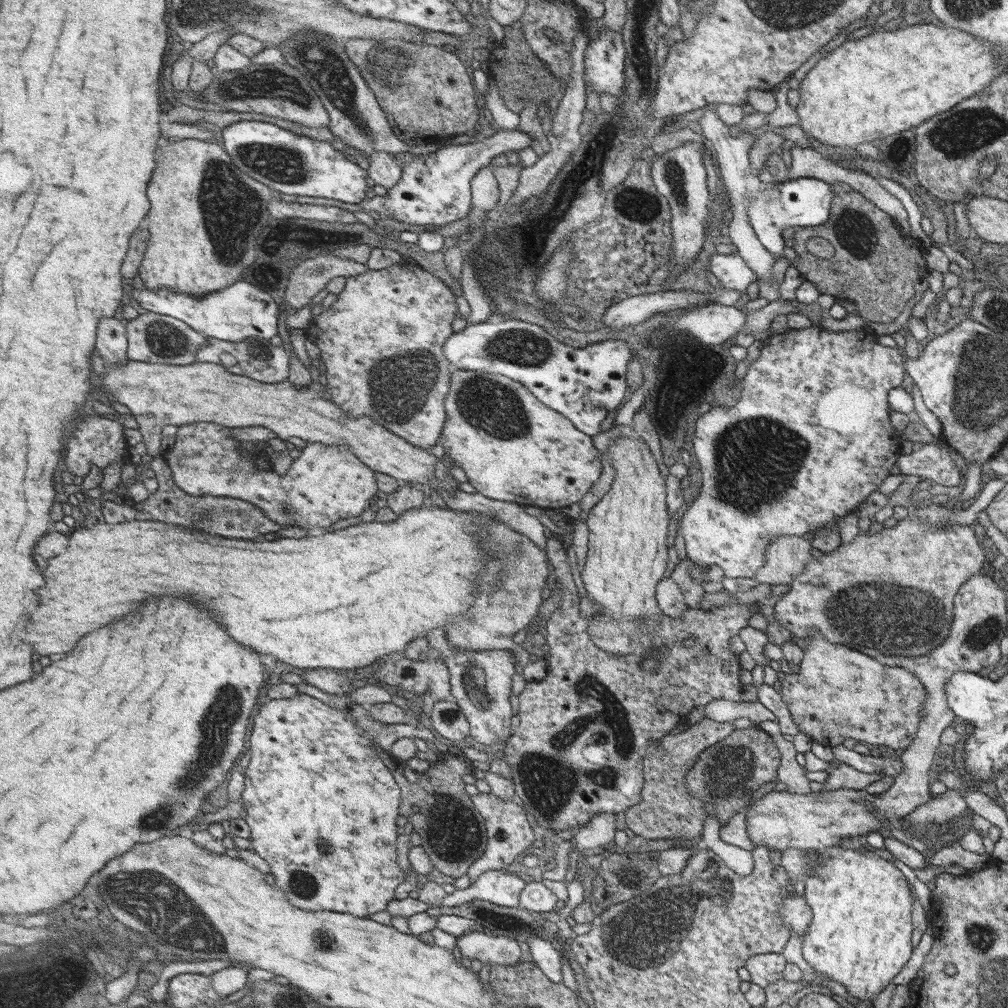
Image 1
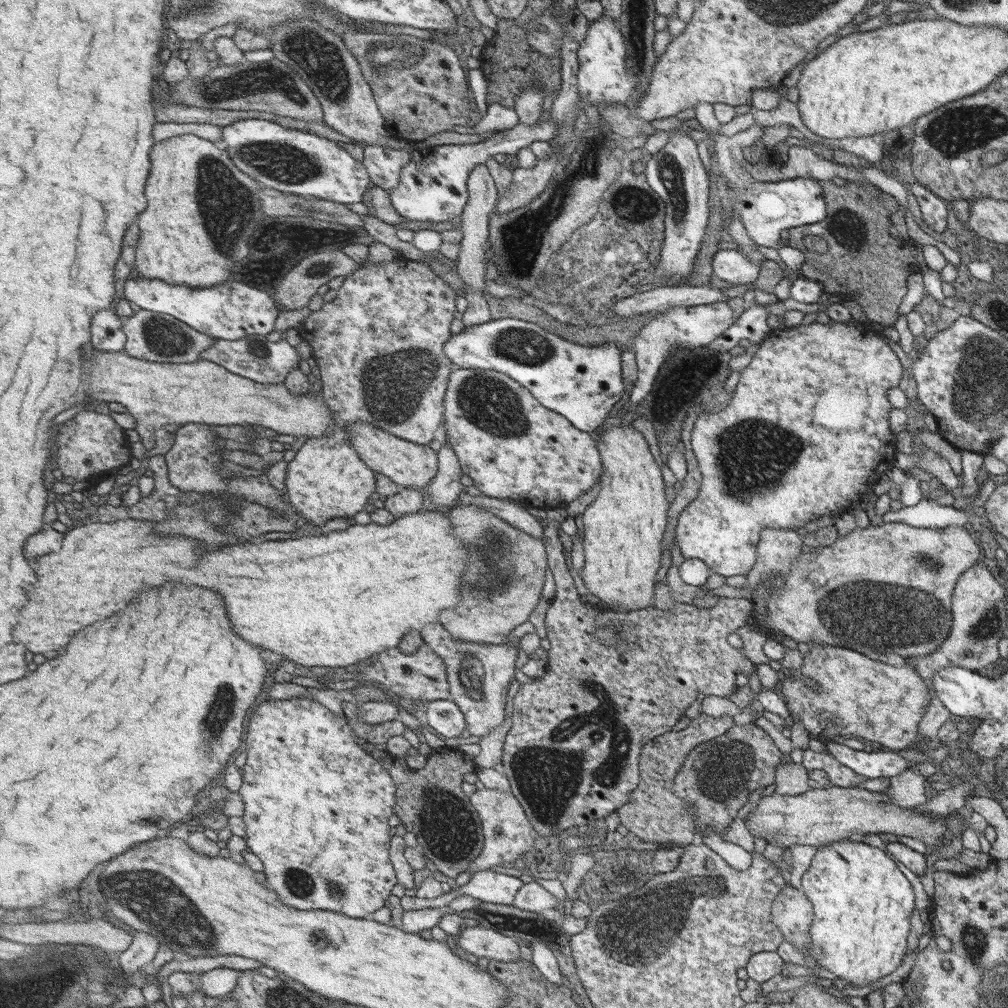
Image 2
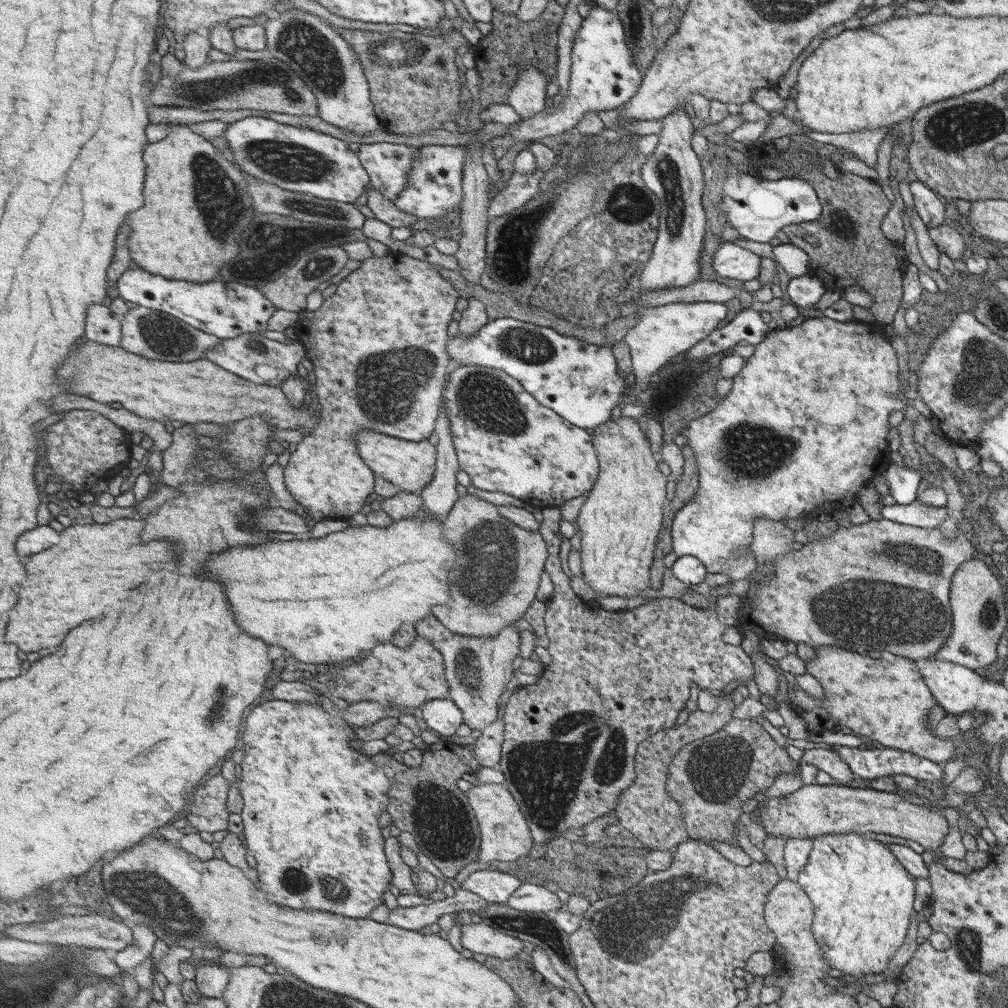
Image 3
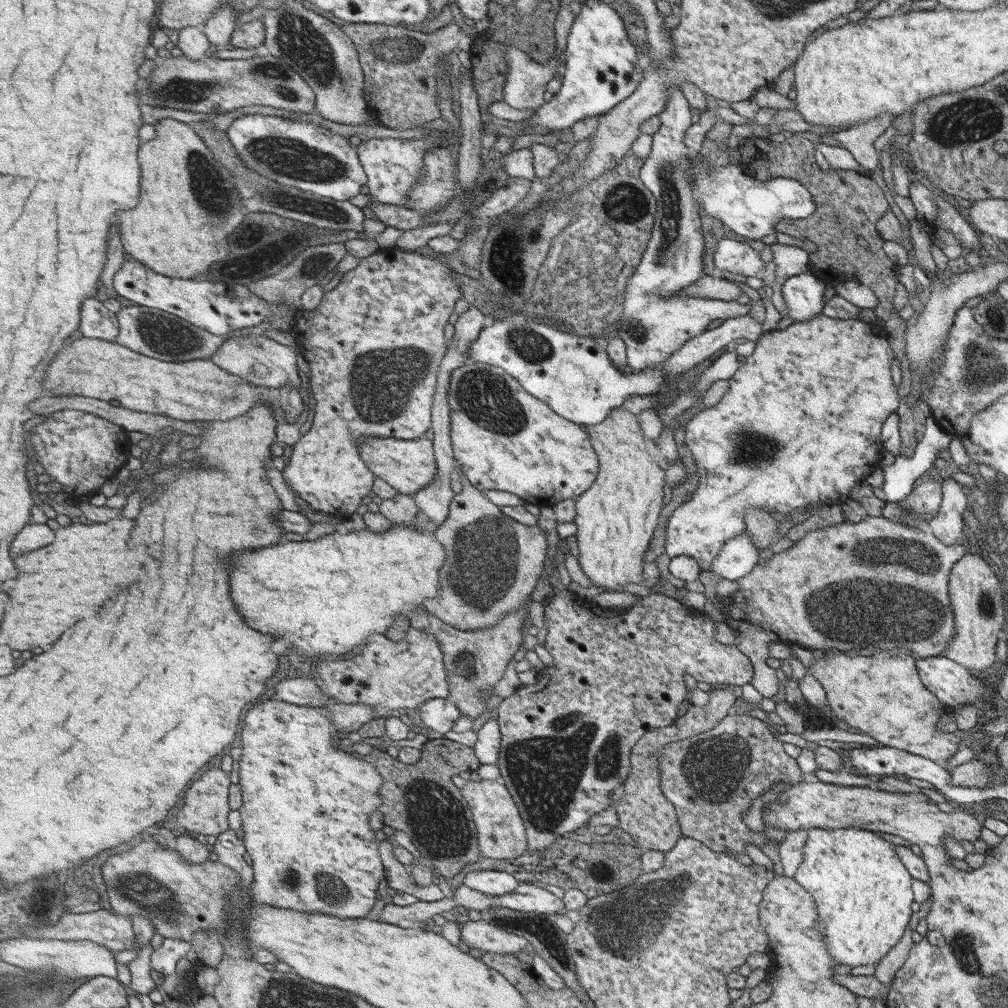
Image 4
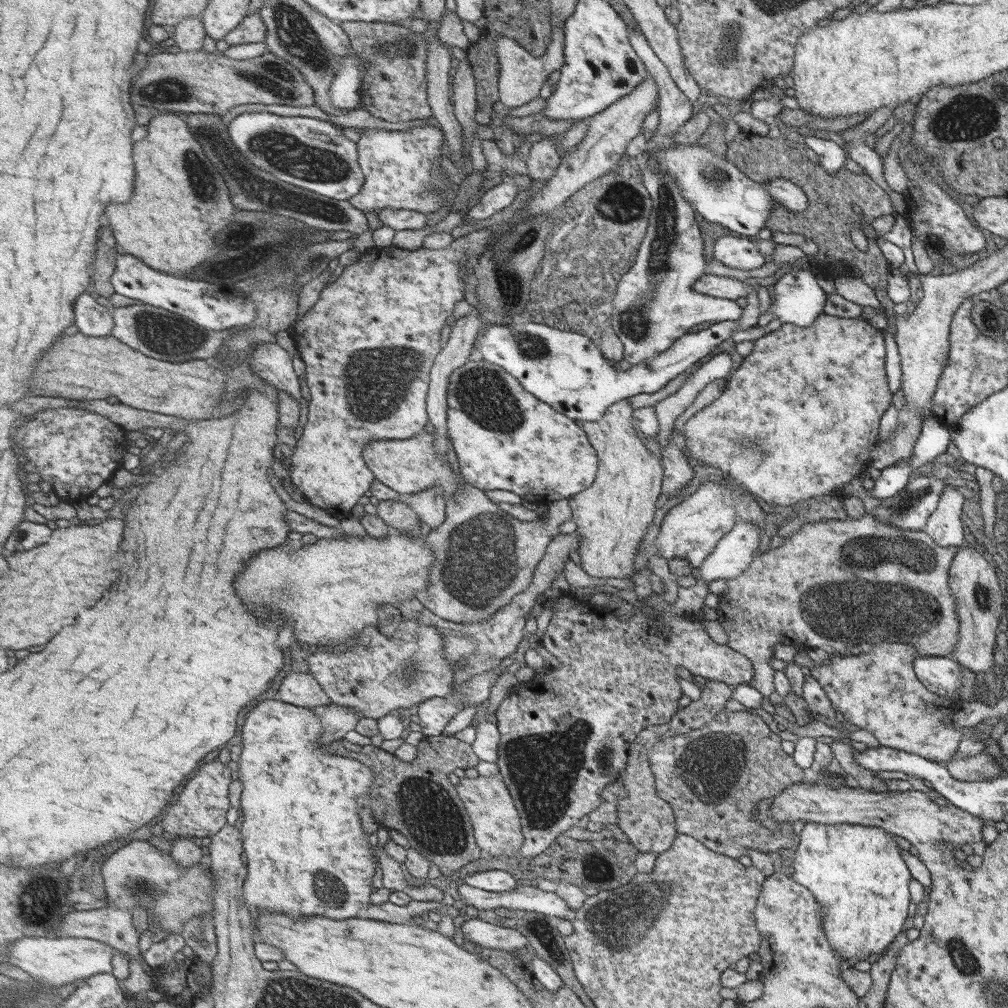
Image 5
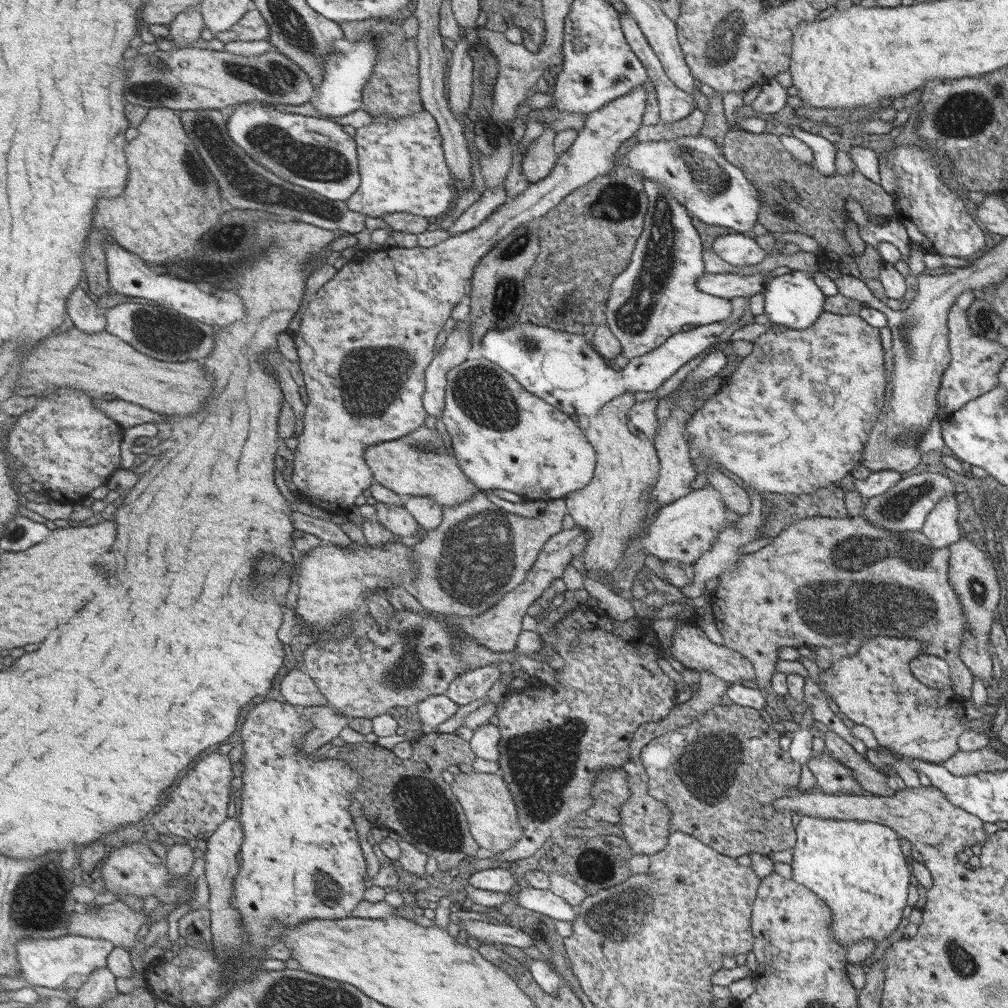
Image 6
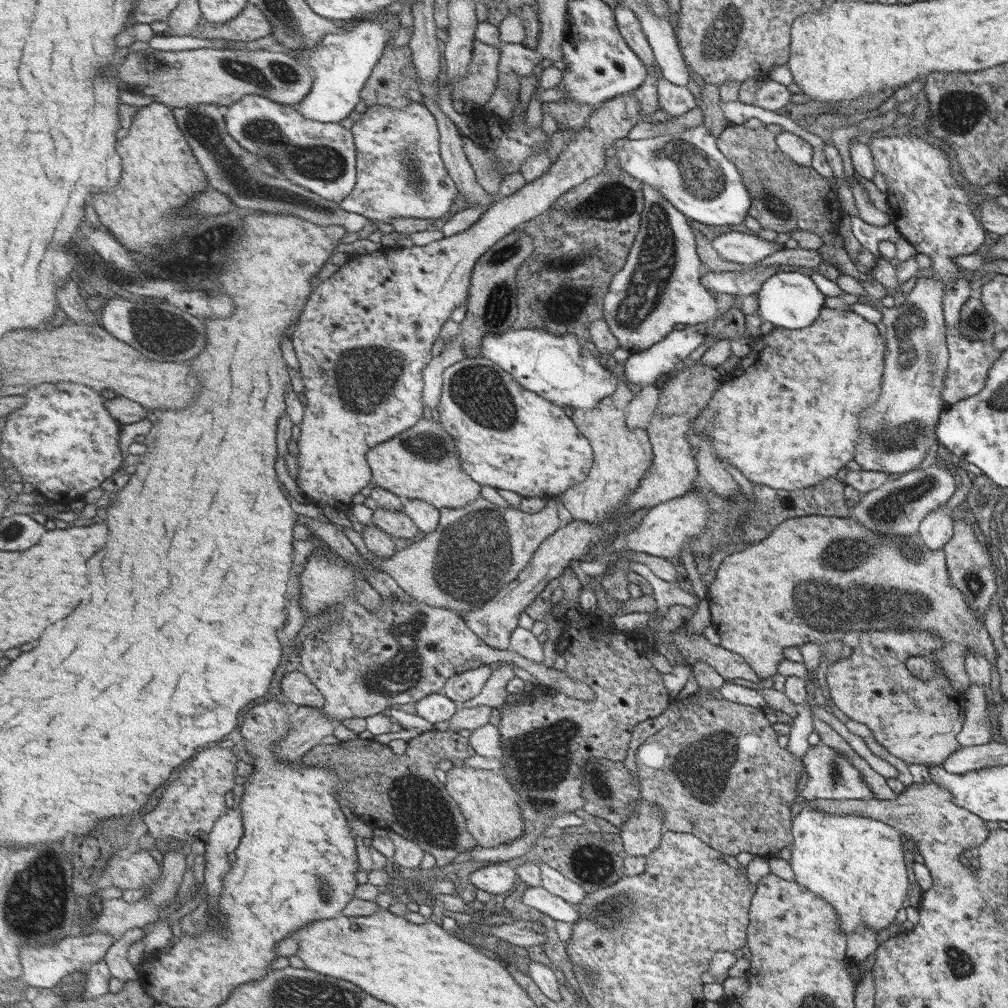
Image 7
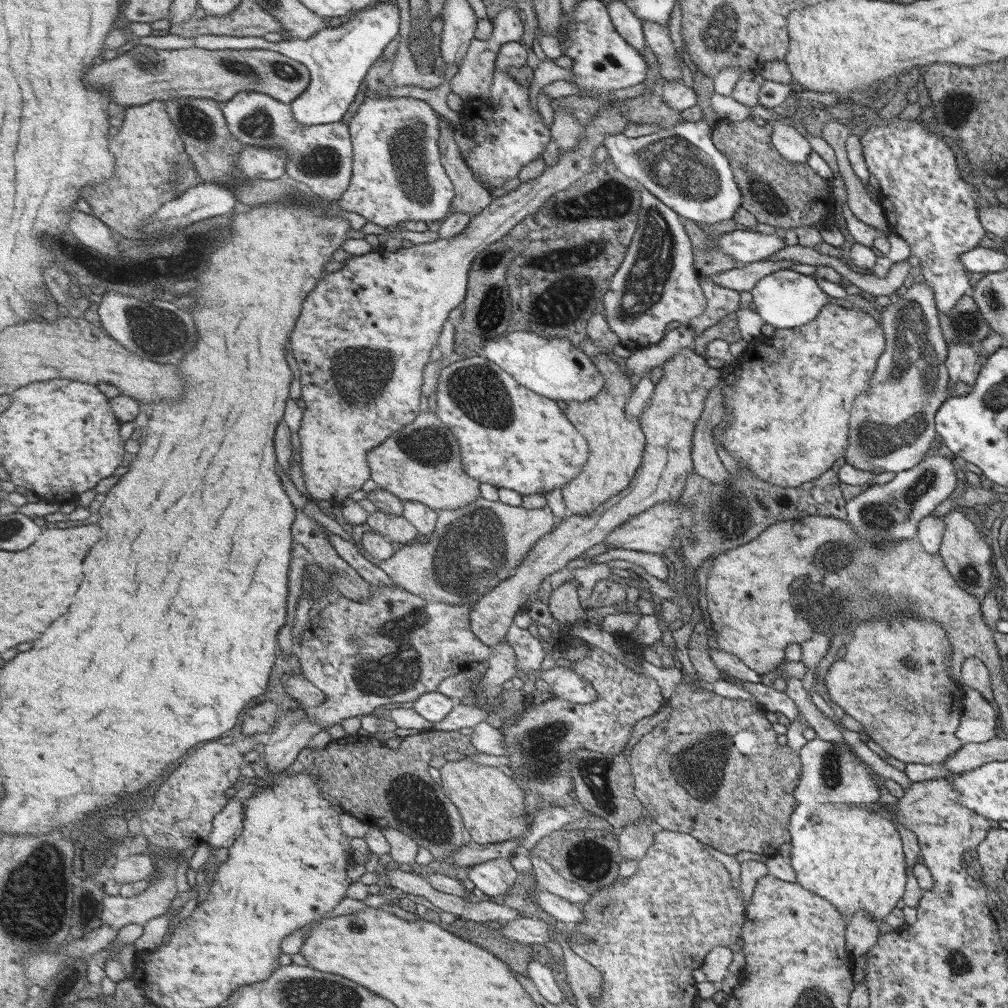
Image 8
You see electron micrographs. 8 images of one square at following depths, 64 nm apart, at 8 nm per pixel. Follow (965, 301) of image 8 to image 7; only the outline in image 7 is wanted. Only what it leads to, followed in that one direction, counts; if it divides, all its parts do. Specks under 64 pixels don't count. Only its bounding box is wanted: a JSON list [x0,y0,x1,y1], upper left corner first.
[960,297,996,341]

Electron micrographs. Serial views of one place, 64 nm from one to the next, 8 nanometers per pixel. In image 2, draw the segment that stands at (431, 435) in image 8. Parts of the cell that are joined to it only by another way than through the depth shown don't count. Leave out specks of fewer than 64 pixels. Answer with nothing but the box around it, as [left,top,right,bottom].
[350,425,438,489]

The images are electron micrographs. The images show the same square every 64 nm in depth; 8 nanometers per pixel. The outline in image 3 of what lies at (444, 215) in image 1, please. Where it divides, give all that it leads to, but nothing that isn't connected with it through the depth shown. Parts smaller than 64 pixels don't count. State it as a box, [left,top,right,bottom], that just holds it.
[392,6,642,218]

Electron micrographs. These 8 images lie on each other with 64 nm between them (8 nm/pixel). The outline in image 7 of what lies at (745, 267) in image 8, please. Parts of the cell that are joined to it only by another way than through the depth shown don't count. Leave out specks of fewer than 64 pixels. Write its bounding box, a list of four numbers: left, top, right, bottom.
[699,265,776,296]

